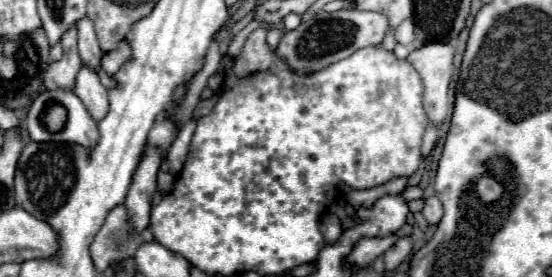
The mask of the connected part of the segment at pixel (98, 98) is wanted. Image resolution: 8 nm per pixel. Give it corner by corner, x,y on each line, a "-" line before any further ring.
82,66
78,78
76,78
76,88
74,94
84,102
88,114
100,122
108,114
108,90
100,84
98,74
92,72
90,68

